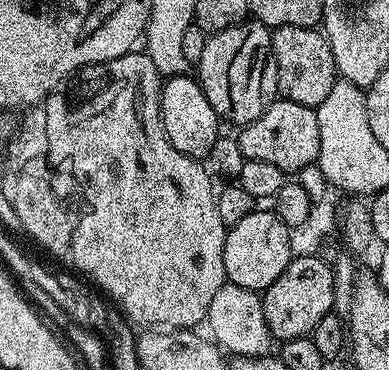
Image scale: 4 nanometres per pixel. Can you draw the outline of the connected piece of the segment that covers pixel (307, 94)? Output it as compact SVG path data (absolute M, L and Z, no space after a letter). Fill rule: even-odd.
M281 26L271 33L273 58L277 62L279 96L316 109L325 101L337 79L333 50L322 31L301 26Z

